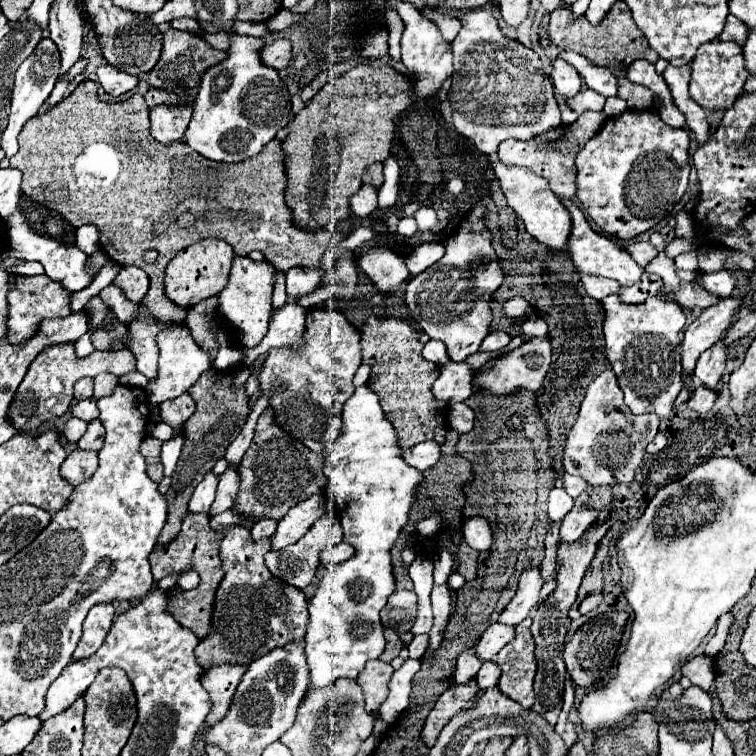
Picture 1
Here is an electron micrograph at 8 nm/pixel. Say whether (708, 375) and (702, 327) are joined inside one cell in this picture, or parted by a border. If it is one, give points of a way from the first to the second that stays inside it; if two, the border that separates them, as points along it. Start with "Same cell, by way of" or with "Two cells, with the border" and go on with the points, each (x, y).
Two cells, with the border (692, 377), (696, 363), (700, 358), (700, 355), (702, 355), (702, 353), (704, 353), (706, 349), (713, 347), (721, 338), (724, 337)

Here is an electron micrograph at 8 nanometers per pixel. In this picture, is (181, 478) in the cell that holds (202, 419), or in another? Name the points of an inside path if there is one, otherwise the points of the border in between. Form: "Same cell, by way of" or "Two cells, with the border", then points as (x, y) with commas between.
Same cell, by way of (200, 449)

